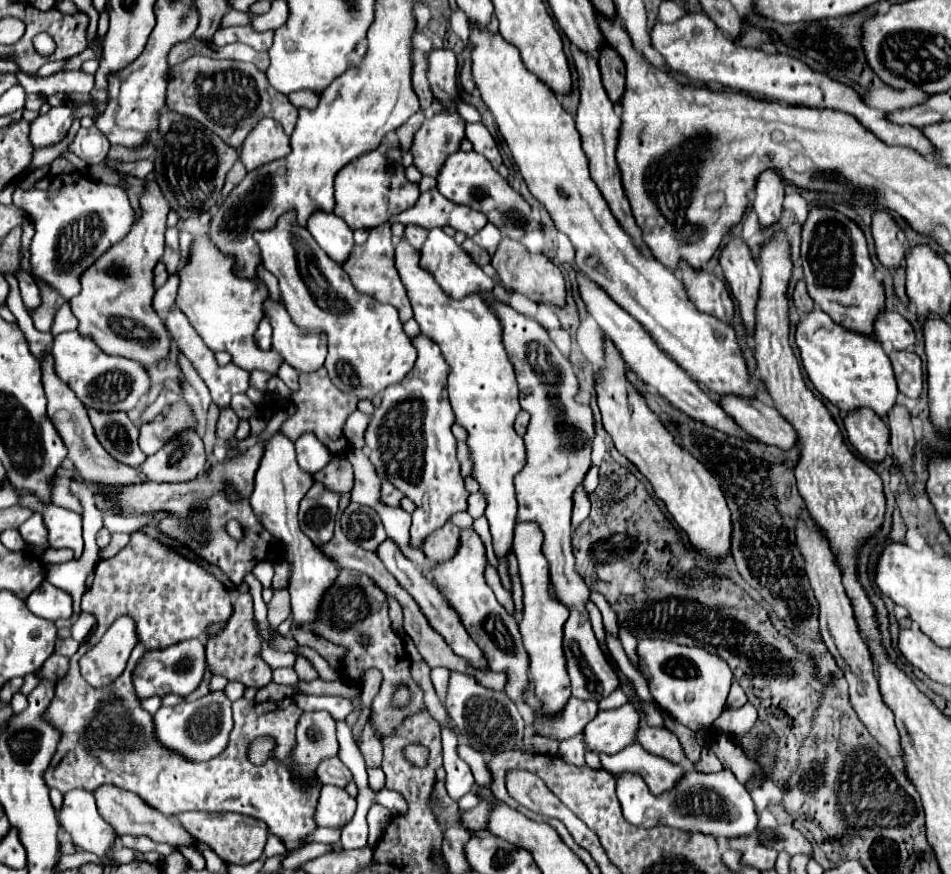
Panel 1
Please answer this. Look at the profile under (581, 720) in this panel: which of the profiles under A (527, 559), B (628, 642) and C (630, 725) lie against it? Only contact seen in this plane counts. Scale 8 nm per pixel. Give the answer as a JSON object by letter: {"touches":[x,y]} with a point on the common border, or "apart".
{"A":{"touches":[557,715]},"B":"apart","C":{"touches":[590,720]}}

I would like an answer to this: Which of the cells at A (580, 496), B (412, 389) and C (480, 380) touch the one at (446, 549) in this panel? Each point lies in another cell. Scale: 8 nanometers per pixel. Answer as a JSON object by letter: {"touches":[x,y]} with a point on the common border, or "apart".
{"A":"apart","B":{"touches":[431,533]},"C":"apart"}

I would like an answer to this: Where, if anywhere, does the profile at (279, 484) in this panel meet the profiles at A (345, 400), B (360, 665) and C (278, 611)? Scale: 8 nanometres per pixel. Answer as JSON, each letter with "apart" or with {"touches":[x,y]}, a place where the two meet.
{"A":{"touches":[287,435]},"B":{"touches":[323,597]},"C":{"touches":[290,601]}}

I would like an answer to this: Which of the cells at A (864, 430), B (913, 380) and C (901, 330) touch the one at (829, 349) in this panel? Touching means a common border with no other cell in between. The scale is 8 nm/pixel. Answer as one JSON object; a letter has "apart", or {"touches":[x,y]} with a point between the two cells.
{"A":{"touches":[867,408]},"B":{"touches":[893,371]},"C":{"touches":[881,344]}}

